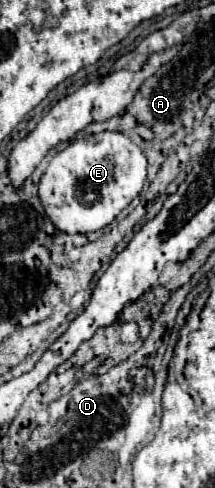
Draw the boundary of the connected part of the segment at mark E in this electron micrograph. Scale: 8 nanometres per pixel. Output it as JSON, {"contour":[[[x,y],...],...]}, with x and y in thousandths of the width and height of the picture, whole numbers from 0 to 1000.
{"contour":[[[479,268],[330,289],[274,309],[181,371],[181,408],[219,445],[293,477],[423,477],[507,461],[665,387],[684,326],[572,273]]]}

